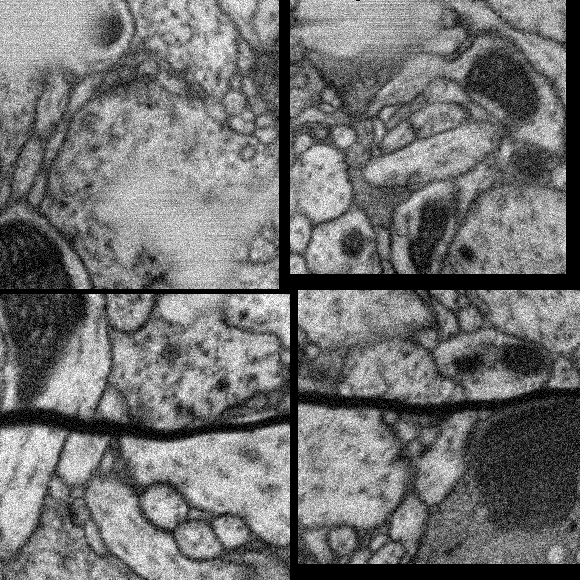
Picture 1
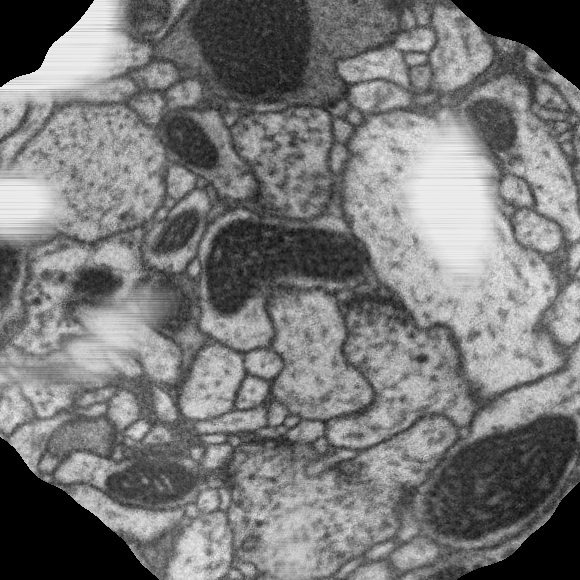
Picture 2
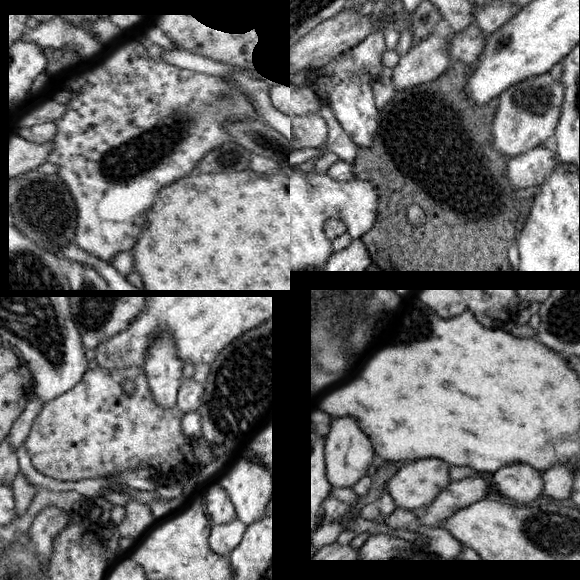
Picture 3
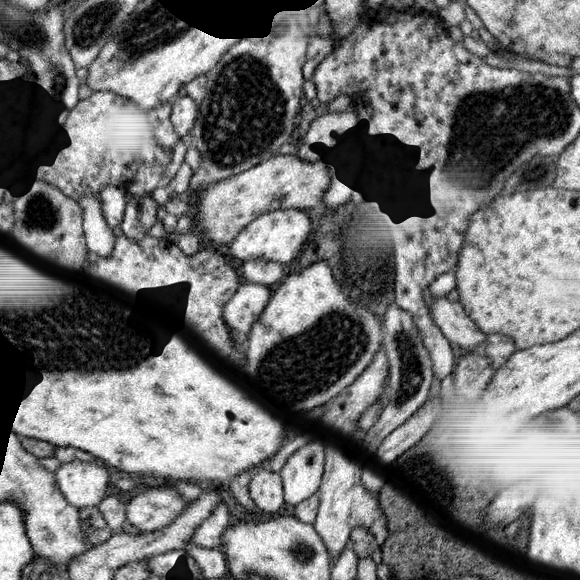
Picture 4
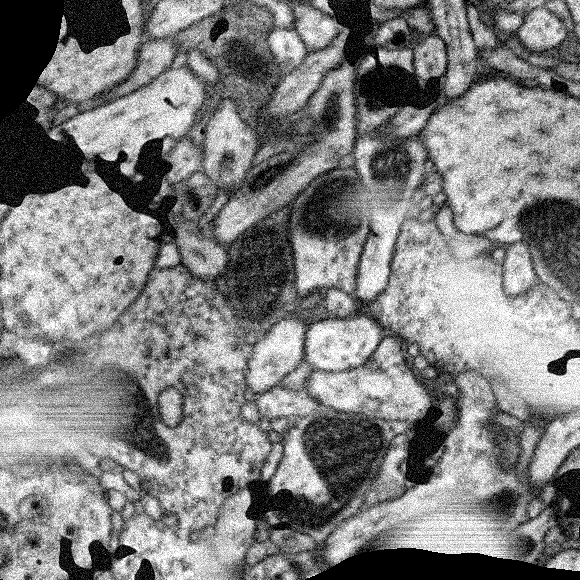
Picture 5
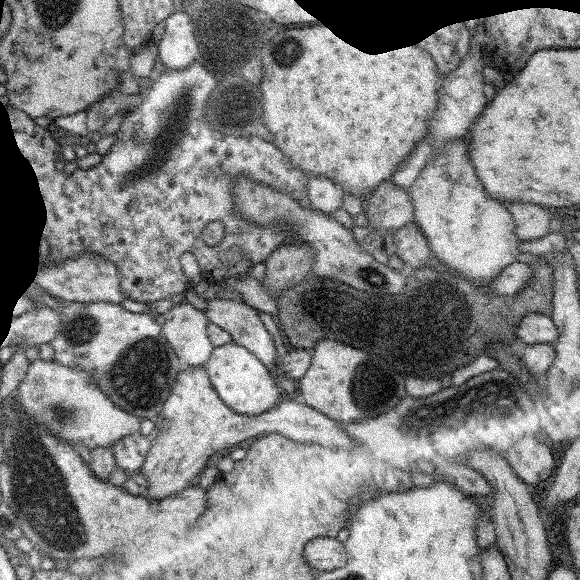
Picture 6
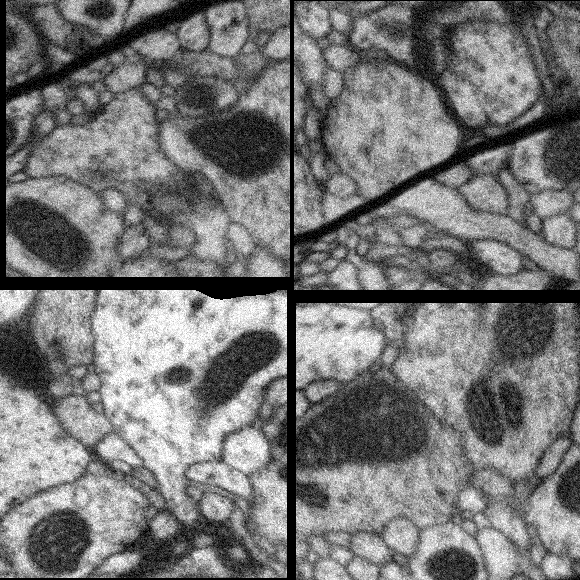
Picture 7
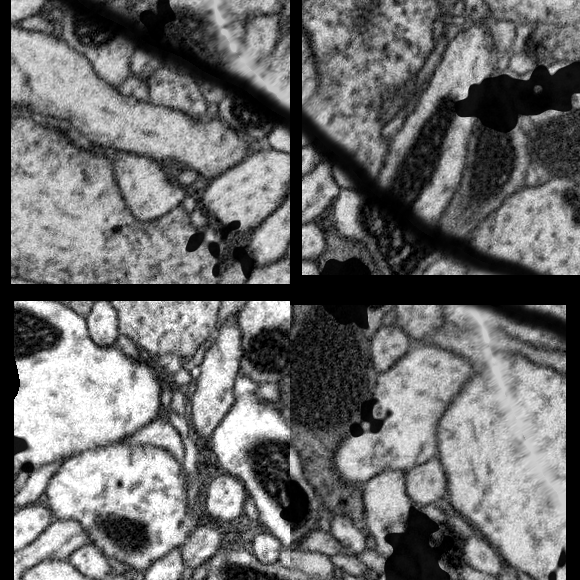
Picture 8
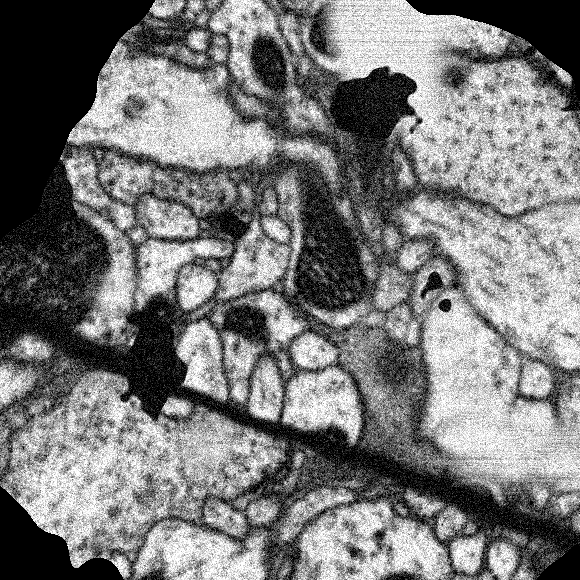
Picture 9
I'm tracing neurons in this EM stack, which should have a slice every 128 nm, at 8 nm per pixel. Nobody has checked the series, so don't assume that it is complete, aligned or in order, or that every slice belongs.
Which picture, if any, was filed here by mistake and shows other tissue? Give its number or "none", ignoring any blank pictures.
7

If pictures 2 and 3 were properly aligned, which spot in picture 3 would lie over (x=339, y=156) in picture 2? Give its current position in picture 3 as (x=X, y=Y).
(x=327, y=105)

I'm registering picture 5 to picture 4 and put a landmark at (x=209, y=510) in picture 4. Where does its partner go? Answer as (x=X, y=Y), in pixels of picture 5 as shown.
(x=482, y=41)

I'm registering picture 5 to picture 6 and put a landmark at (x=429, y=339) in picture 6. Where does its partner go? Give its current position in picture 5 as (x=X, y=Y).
(x=304, y=145)

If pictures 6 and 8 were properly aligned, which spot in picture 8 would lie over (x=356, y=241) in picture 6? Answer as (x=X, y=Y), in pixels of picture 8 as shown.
(x=432, y=265)

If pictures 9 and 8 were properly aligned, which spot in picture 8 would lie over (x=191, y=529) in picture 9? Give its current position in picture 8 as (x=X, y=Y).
(x=71, y=327)

